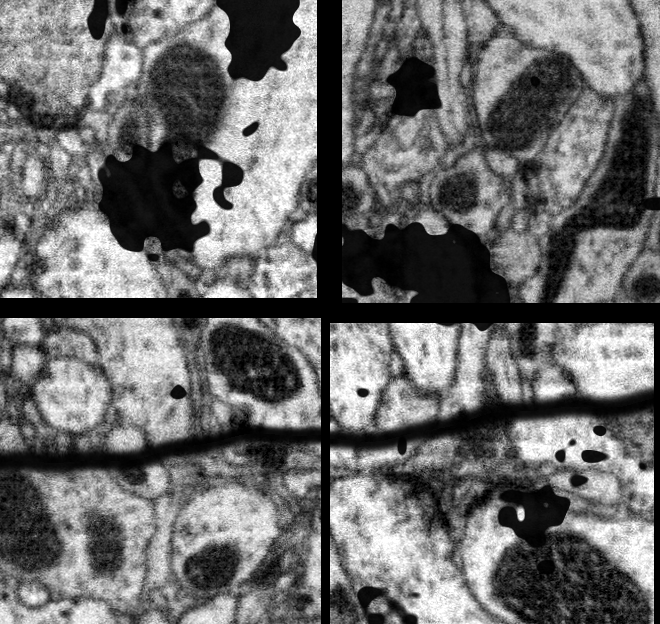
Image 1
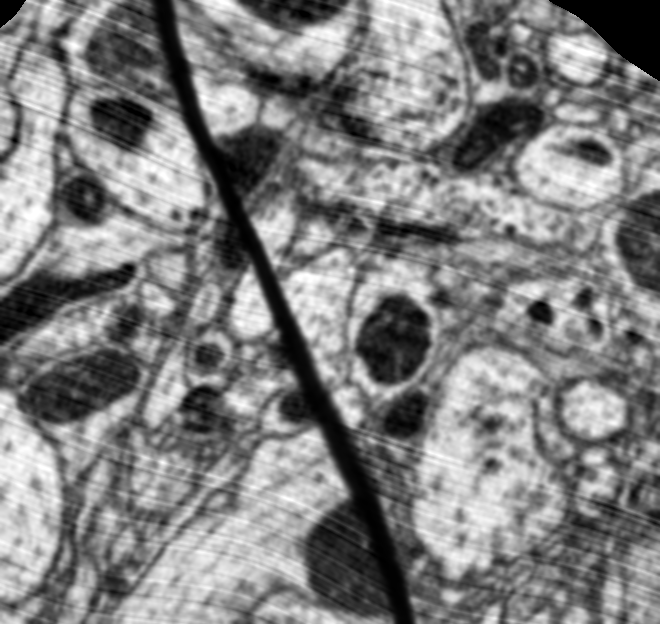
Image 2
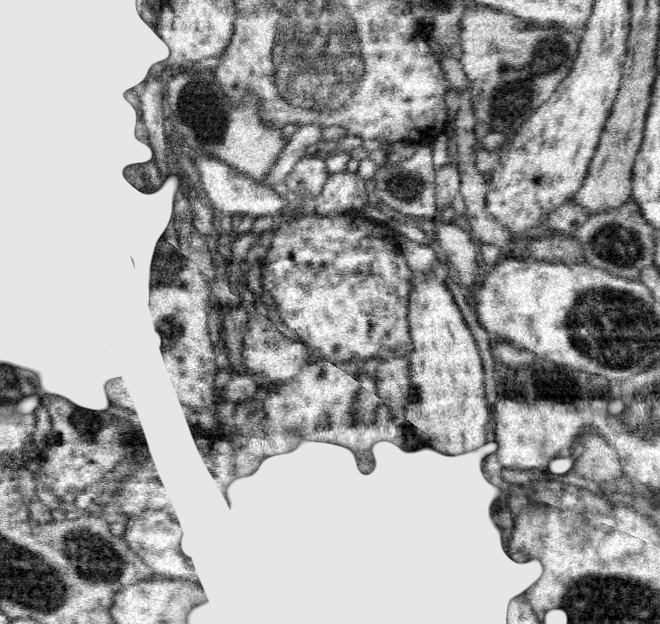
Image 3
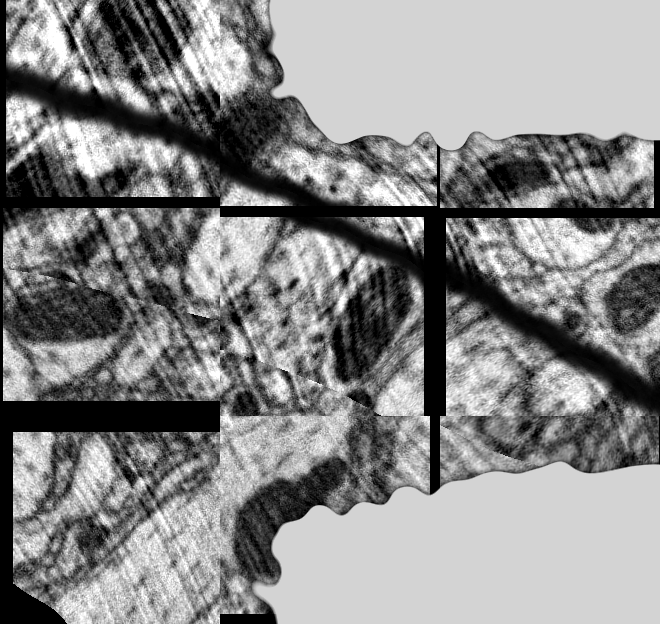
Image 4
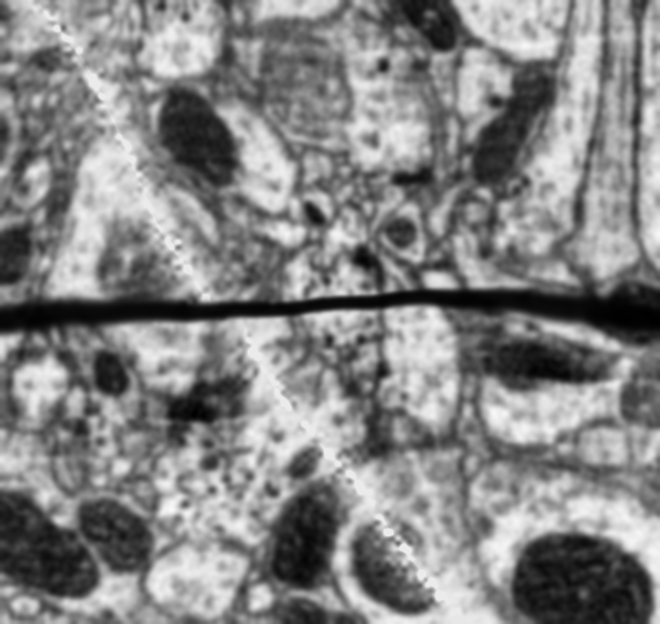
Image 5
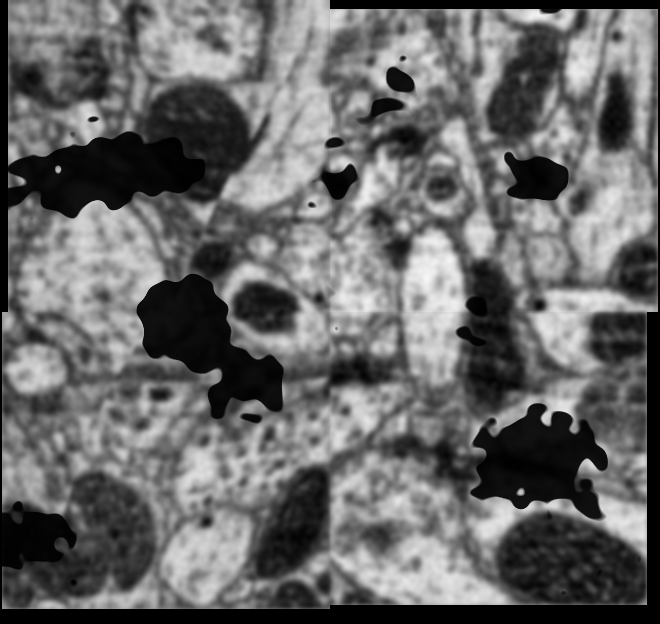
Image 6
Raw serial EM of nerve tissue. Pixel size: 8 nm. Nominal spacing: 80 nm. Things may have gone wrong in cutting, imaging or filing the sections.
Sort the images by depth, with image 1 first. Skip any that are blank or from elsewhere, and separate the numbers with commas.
1, 4, 2, 6, 5, 3

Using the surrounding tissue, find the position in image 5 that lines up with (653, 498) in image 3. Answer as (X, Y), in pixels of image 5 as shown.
(653, 480)

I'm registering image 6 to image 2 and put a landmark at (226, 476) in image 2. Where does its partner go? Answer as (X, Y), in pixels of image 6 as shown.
(357, 98)

